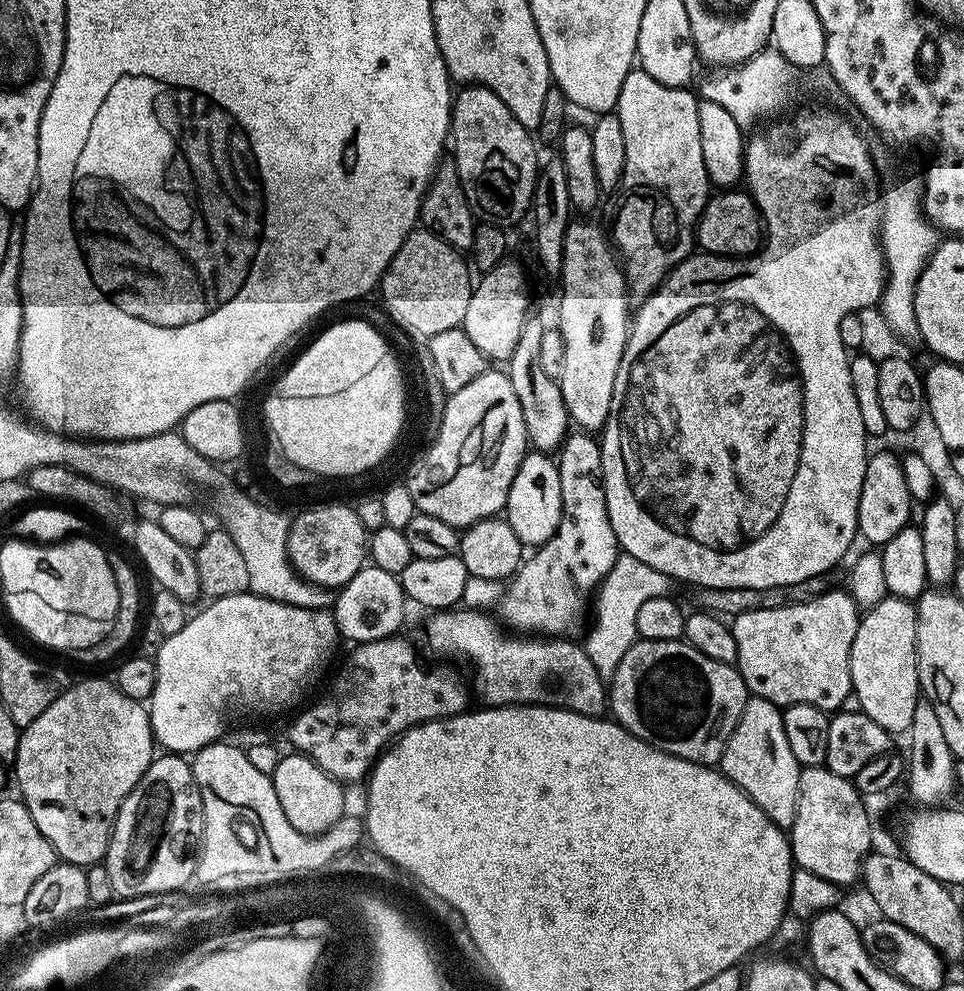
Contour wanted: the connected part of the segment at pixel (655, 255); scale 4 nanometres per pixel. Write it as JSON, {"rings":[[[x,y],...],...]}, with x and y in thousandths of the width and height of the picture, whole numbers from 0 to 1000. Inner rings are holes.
{"rings":[[[665,71],[651,73],[649,83],[645,83],[637,115],[641,123],[645,123],[645,139],[649,139],[649,168],[645,183],[647,199],[643,202],[635,234],[633,230],[633,241],[645,263],[651,293],[657,300],[667,301],[679,295],[702,266],[719,257],[722,225],[737,201],[737,183],[725,135],[725,105],[721,92],[713,88],[687,87]]]}

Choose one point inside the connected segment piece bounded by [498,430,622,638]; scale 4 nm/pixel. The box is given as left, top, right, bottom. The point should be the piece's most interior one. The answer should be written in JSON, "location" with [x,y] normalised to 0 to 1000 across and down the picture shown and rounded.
{"location":[571,599]}

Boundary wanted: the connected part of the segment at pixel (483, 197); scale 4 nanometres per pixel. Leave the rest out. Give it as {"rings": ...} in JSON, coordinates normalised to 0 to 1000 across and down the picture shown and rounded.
{"rings":[[[478,88],[469,102],[467,137],[471,145],[473,141],[473,171],[490,211],[503,223],[520,228],[535,226],[543,218],[547,219],[558,177],[557,142],[553,134],[529,115],[525,103],[507,89]]]}

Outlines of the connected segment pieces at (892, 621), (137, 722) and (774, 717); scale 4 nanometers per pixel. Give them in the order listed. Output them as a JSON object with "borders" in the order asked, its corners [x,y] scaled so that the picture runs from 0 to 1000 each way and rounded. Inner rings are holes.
{"borders":[[[[920,600],[893,621],[892,631],[882,652],[884,701],[890,704],[891,717],[899,720],[922,741],[941,740],[948,729],[948,712],[956,705],[950,671],[950,610],[934,601]]],[[[115,685],[72,689],[62,702],[22,738],[15,768],[15,791],[17,787],[21,794],[20,806],[29,814],[31,825],[35,825],[39,838],[44,838],[65,871],[90,874],[107,869],[127,809],[158,772],[158,755],[160,744],[152,713],[127,700]]],[[[788,702],[777,704],[770,716],[770,725],[766,725],[766,733],[761,733],[757,741],[745,775],[793,818],[799,829],[817,838],[828,817],[828,785],[832,772],[820,758],[820,749],[815,749],[812,724],[812,717],[799,707]]]]}

